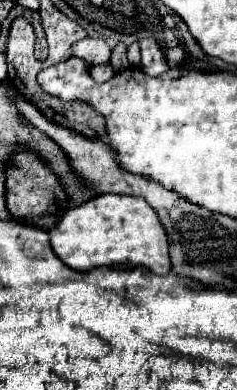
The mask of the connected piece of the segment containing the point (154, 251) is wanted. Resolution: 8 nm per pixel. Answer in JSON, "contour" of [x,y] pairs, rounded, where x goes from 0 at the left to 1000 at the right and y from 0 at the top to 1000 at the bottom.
{"contour":[[[426,497],[283,538],[249,574],[207,590],[207,626],[266,677],[342,697],[485,677],[612,682],[654,703],[722,697],[705,600],[646,533],[603,508],[570,503]]]}

